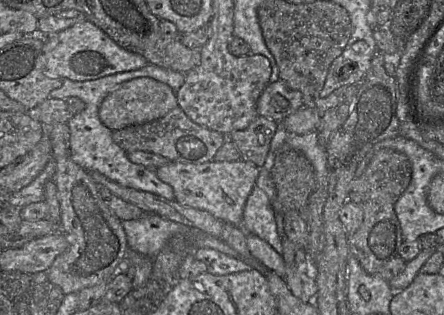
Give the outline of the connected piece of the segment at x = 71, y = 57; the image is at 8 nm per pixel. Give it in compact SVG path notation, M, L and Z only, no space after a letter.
M88 20L63 31L44 36L43 53L48 76L74 81L88 81L119 72L136 70L149 63L140 54L119 46L106 33Z

